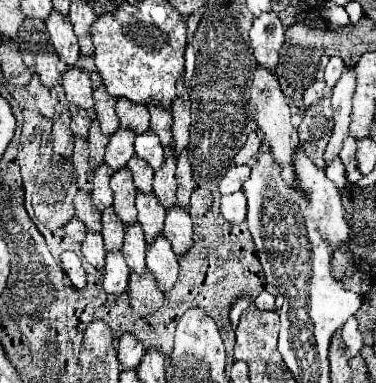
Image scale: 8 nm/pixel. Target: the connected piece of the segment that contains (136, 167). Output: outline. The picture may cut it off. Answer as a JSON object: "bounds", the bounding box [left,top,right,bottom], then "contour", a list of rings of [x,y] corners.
{"bounds":[126,155,154,193],"contour":[[[134,155],[134,157],[128,161],[126,167],[130,169],[130,173],[132,173],[132,177],[134,177],[136,189],[138,189],[140,193],[152,193],[152,177],[154,177],[154,173],[152,173],[152,169],[148,167],[148,163],[144,163],[144,159],[140,159],[140,157]]]}

